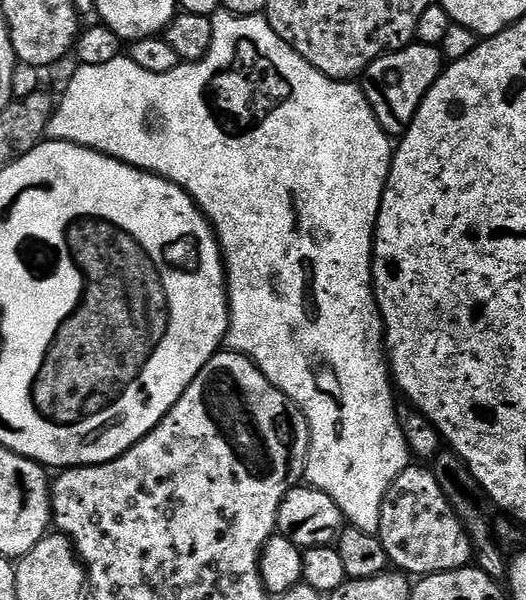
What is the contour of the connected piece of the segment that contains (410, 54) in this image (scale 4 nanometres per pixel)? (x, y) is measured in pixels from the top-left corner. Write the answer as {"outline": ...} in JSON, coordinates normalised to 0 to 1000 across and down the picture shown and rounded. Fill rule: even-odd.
{"outline":[[[795,68],[759,85],[743,85],[700,108],[686,127],[686,143],[717,202],[738,225],[764,228],[778,215],[800,168],[842,123],[844,110],[846,100],[835,78]]]}

